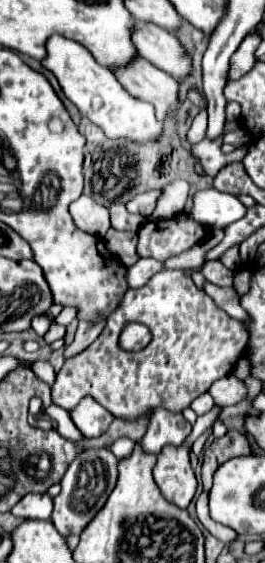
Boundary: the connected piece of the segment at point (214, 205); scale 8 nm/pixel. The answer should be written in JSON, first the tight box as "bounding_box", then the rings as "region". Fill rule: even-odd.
{"bounding_box":[186,188,246,228],"region":[[[206,188],[192,194],[192,208],[186,214],[208,228],[226,228],[246,214],[246,206],[232,194]]]}

